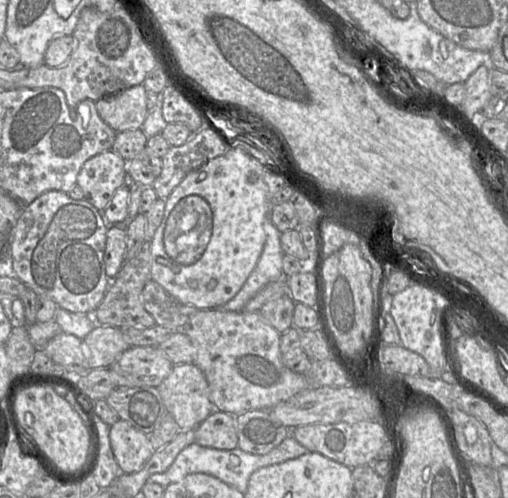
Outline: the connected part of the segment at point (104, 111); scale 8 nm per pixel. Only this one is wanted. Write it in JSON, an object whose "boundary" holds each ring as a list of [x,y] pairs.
{"boundary":[[[143,84],[105,96],[95,104],[101,119],[117,133],[141,129],[148,114]]]}

